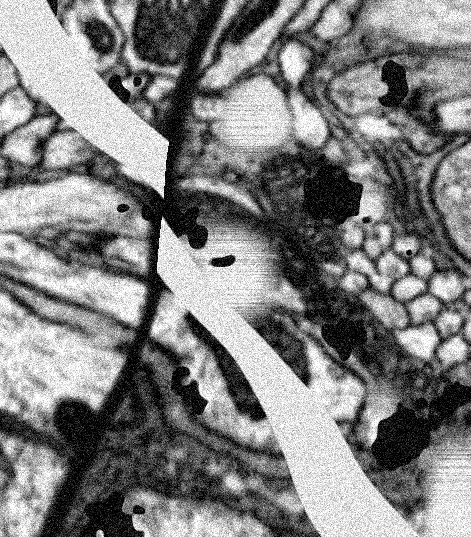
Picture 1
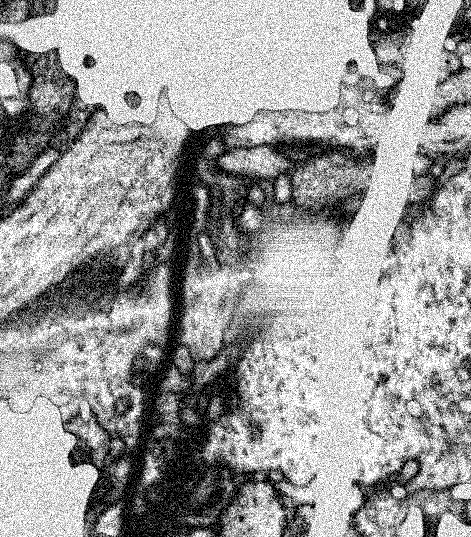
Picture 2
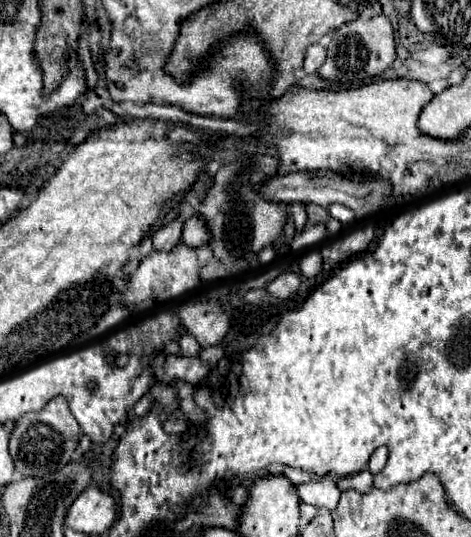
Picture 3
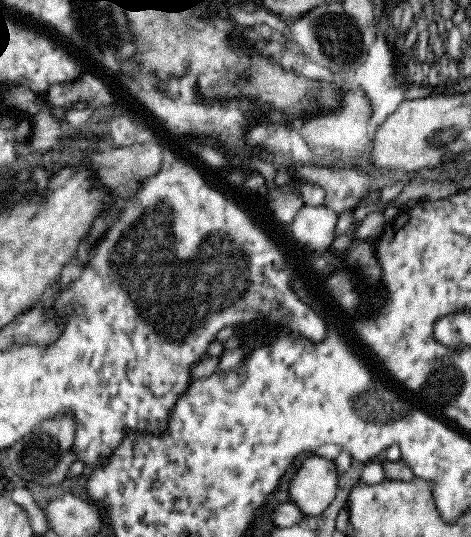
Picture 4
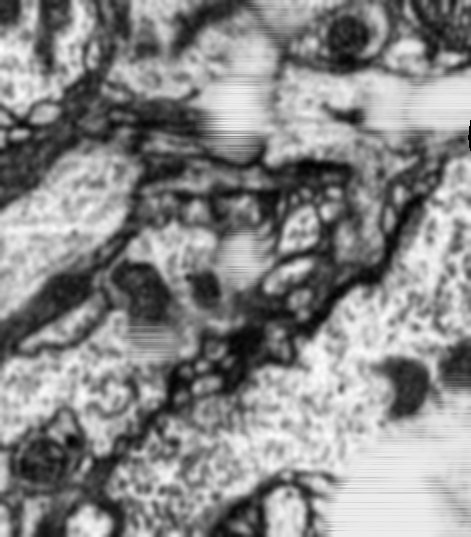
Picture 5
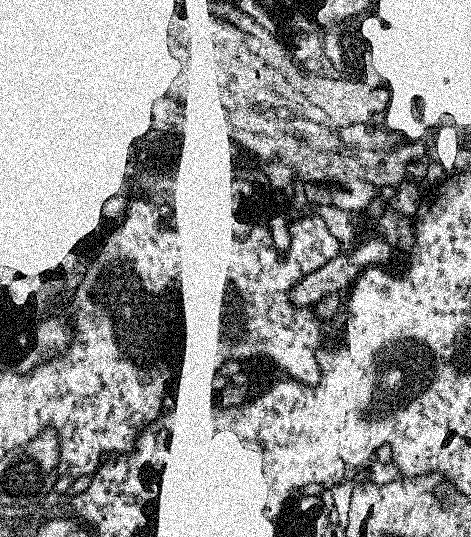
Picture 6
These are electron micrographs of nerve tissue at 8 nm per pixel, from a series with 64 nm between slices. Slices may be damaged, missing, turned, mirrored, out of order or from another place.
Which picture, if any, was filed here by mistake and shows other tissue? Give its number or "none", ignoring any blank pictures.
1

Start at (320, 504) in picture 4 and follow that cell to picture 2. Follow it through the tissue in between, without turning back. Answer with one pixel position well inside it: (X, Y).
(252, 527)

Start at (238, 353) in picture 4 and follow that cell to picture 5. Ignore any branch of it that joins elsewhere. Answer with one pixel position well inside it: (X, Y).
(204, 385)

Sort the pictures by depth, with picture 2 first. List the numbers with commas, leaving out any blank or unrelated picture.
2, 3, 5, 6, 4

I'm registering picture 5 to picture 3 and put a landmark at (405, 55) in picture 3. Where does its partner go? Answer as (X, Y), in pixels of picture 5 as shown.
(400, 44)

